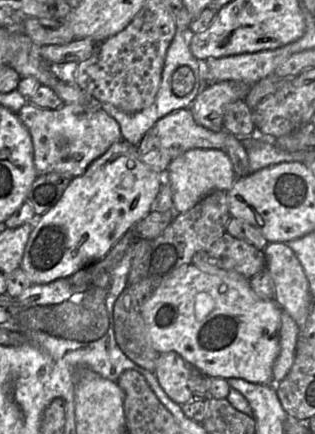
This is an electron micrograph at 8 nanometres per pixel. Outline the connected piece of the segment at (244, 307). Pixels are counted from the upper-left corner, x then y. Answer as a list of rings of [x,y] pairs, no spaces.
[[[192,263],[183,265],[157,287],[143,306],[143,318],[152,347],[160,354],[175,351],[207,377],[241,378],[257,384],[273,384],[273,364],[280,353],[282,308],[274,300],[259,298],[247,279],[235,271],[204,272]]]

